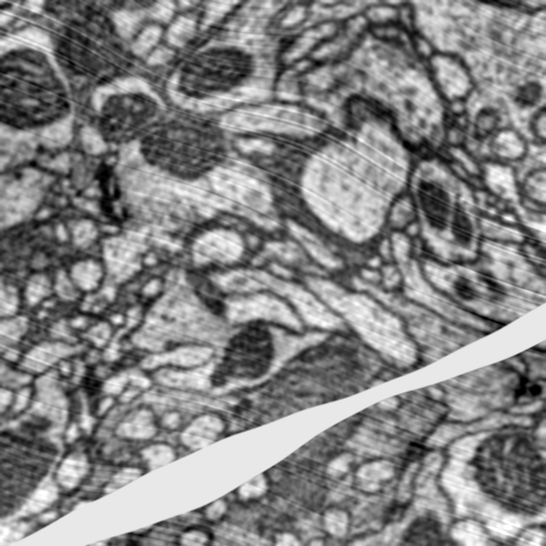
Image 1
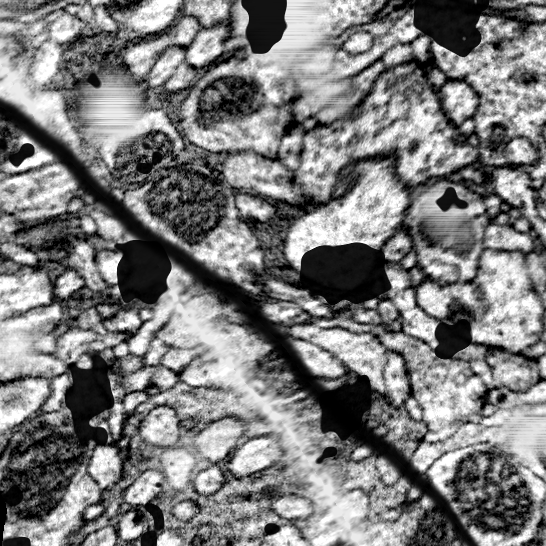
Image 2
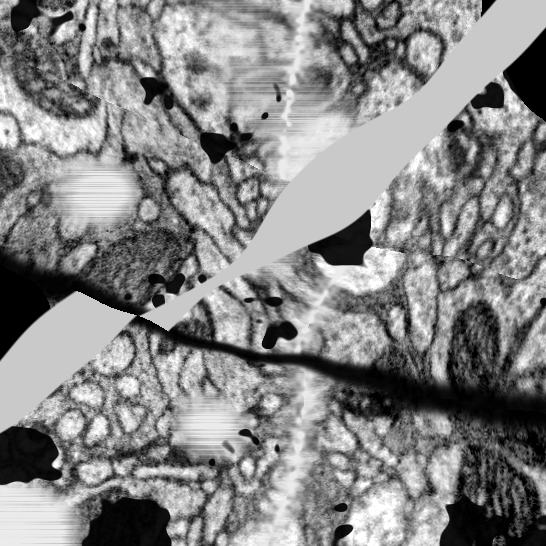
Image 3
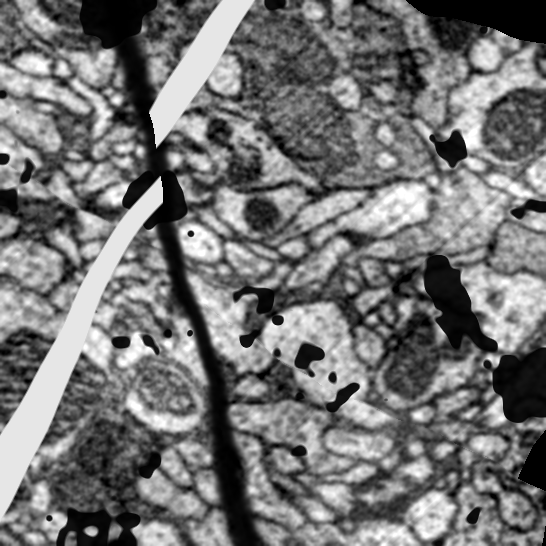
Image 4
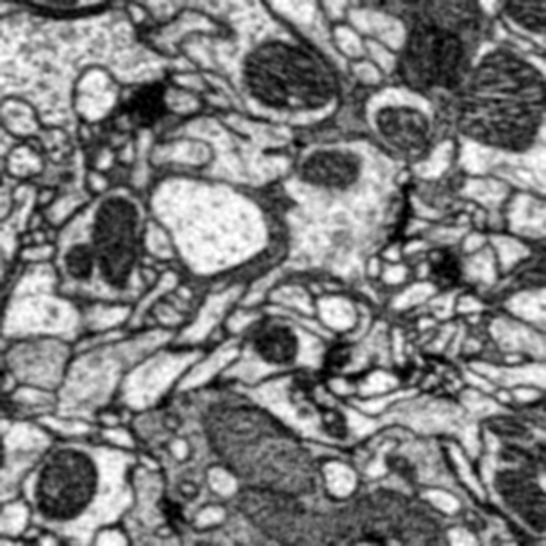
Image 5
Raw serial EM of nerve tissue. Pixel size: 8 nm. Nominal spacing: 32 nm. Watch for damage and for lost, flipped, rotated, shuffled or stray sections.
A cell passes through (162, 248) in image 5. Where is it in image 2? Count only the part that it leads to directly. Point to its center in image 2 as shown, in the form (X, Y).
(396, 247)

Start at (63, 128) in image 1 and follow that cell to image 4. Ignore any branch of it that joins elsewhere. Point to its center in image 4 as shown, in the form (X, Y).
(12, 309)

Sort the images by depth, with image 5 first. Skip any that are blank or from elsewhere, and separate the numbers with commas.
5, 4, 3, 1, 2

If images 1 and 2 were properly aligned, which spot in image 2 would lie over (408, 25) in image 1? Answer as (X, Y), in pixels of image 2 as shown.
(422, 60)

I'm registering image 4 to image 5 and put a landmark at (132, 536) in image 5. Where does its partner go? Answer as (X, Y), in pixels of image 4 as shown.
(459, 59)

